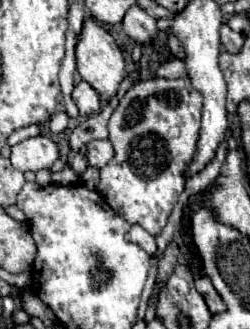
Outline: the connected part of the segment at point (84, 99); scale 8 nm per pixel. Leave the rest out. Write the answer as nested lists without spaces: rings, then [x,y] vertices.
[[[81,80],[81,82],[75,86],[75,90],[73,90],[73,100],[75,100],[77,108],[79,108],[79,114],[91,116],[91,114],[97,114],[97,112],[101,110],[101,98],[97,96],[95,88],[93,88],[89,82],[85,82],[85,80]]]

